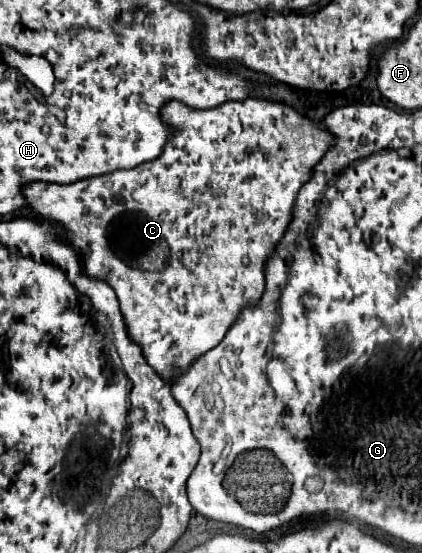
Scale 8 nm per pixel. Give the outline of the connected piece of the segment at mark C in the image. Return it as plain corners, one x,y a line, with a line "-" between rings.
268,99
226,101
226,103
222,103
214,109
206,109
206,111
190,109
188,105
182,105
180,101
168,101
162,107
160,115
162,115
162,121
166,125
170,125
170,129
174,133
168,137
168,141
162,149
162,155
156,157
154,161
136,165
132,169
118,169
118,171
96,175
96,177
90,177
90,179
80,179
80,181
70,183
70,185
32,181
32,183
26,183
22,187
22,195
28,203
28,207
38,215
38,221
52,221
56,227
60,225
58,227
60,237
82,259
82,273
86,273
92,279
106,281
116,291
116,297
120,301
120,311
122,311
122,317
126,321
126,329
128,329
130,339
136,345
142,347
144,359
158,373
158,377
162,377
164,381
172,381
178,373
182,373
182,369
188,369
204,353
214,349
224,339
228,329
236,323
238,313
246,305
254,305
260,299
260,293
262,293
260,285
266,281
264,279
266,277
264,275
266,261
270,259
270,255
274,255
276,245
280,243
282,235
286,233
286,227
290,225
292,209
294,209
296,195
298,195
300,187
310,181
310,175
312,175
314,167
326,155
326,151
330,149
330,143
334,141
334,135
326,127
322,127
320,123
314,123
312,119
298,113
294,107
290,107
286,103
268,101

